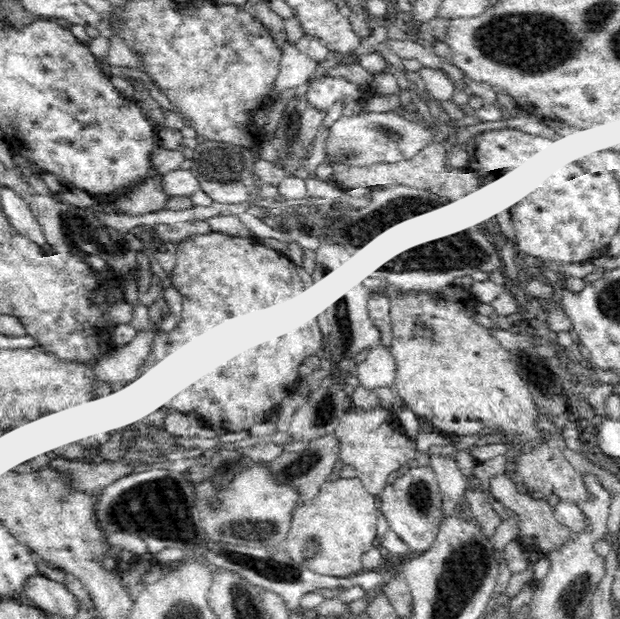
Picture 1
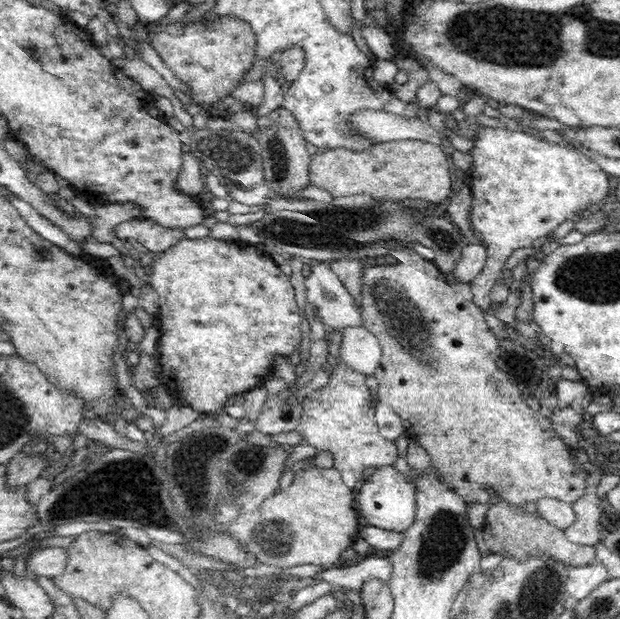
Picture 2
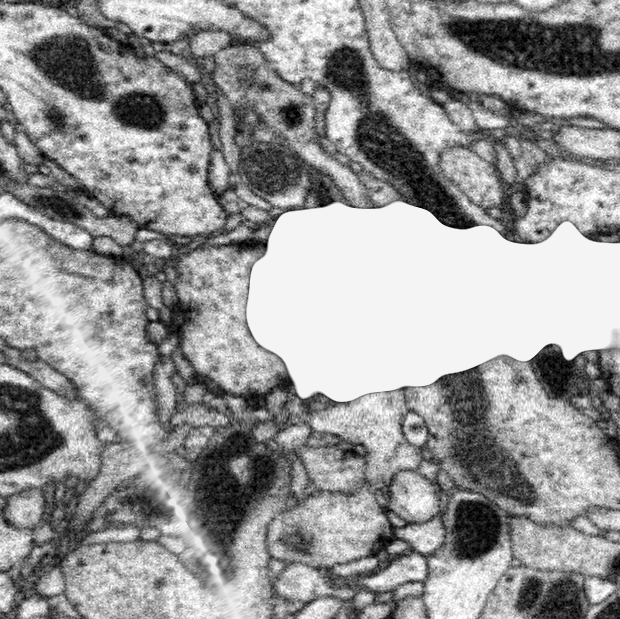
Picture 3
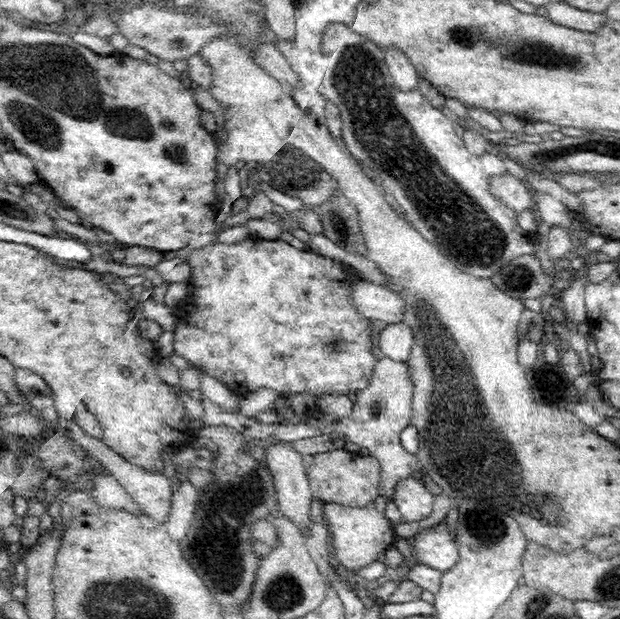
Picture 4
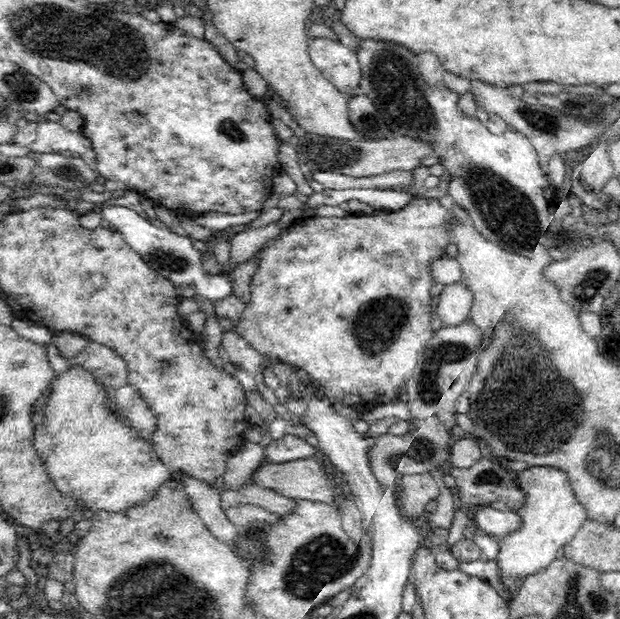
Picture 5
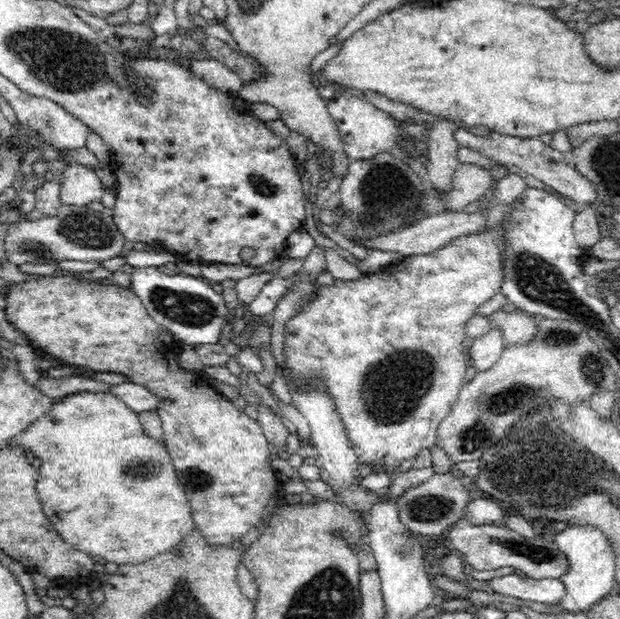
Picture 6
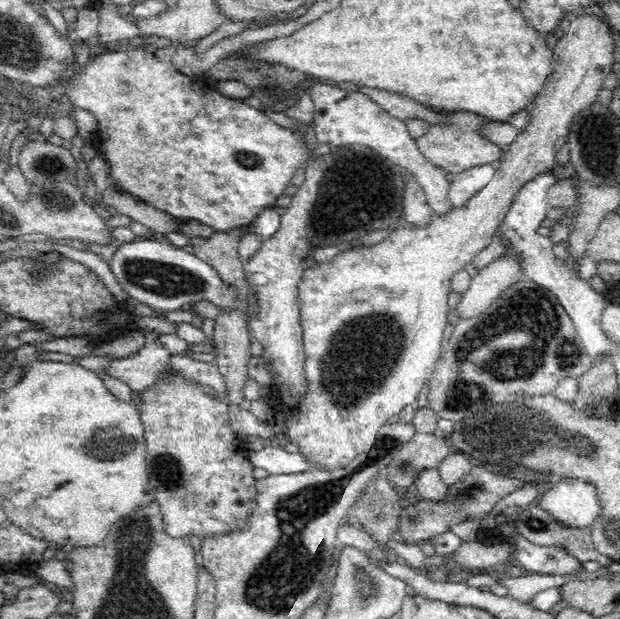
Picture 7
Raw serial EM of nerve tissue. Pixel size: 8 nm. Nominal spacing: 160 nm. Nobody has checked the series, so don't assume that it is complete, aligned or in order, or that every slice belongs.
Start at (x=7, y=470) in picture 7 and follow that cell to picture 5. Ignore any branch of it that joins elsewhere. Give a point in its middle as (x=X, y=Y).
(x=95, y=460)

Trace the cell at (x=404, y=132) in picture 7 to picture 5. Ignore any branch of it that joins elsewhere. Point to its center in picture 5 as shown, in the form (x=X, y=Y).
(x=338, y=63)

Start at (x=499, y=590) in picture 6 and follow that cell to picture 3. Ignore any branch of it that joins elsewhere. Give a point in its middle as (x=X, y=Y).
(x=425, y=539)

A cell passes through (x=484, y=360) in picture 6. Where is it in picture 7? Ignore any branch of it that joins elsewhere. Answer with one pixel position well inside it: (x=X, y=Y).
(x=485, y=286)

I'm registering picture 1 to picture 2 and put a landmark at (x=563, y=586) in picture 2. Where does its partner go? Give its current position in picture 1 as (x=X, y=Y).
(x=604, y=600)

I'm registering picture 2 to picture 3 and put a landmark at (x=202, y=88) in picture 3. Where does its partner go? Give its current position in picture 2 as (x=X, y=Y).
(x=171, y=73)

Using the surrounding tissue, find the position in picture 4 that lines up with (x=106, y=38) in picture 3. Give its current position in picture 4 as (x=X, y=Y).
(x=88, y=59)

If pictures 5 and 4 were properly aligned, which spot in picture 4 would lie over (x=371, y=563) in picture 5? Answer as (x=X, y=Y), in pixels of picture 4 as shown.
(x=321, y=605)

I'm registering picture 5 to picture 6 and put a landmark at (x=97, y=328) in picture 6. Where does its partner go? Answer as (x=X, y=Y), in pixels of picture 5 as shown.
(x=86, y=276)

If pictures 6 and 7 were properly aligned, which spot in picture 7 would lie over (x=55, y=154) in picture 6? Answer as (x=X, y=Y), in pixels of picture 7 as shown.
(x=15, y=131)

